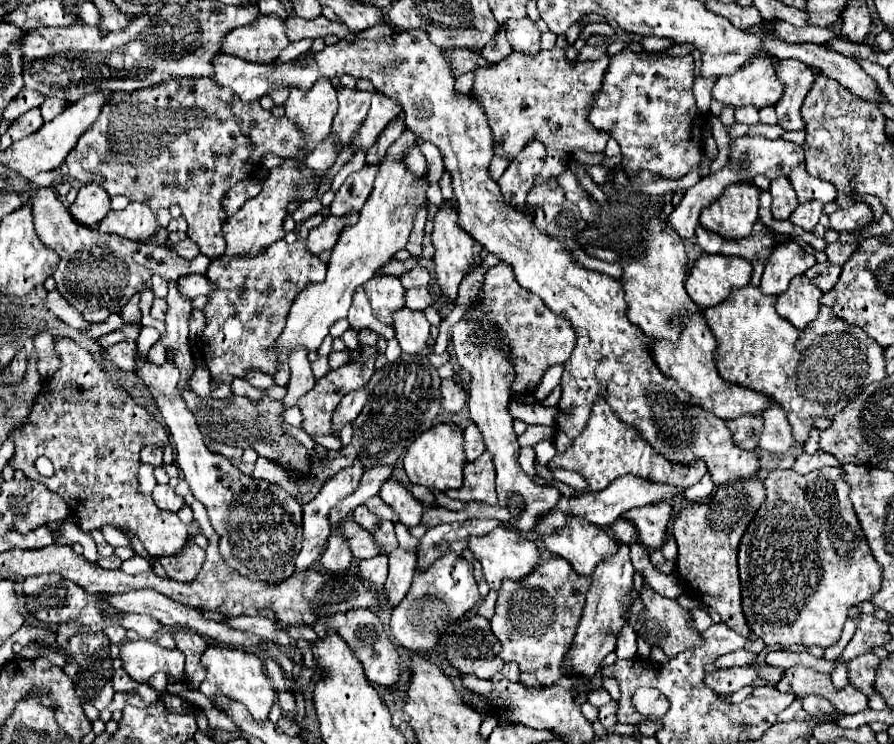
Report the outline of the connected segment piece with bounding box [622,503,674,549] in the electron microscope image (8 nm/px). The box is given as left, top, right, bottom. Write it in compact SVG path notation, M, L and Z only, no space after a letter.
M654 503L654 505L646 505L646 507L634 507L626 513L622 513L622 517L630 519L636 525L644 547L660 549L664 543L664 533L666 533L672 513L674 511L668 503Z

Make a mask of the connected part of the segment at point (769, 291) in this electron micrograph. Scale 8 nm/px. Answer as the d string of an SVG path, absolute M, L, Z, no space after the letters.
M788 239L774 247L774 253L766 261L760 289L766 295L780 295L790 285L792 277L802 275L816 263L814 255L808 255L796 241Z

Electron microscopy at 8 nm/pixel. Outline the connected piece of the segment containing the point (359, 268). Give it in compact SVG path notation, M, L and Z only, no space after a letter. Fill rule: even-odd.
M404 131L402 137L388 149L388 157L378 167L374 189L360 211L358 223L352 227L346 227L336 247L332 249L326 281L306 287L294 301L288 313L286 329L278 337L278 343L276 343L276 351L280 353L280 361L282 361L278 373L274 375L276 385L286 385L290 379L290 369L288 369L290 353L296 351L298 347L308 347L308 351L318 349L322 339L328 335L330 325L348 315L354 289L366 283L388 261L392 261L396 251L406 247L406 241L414 223L414 211L420 207L422 199L426 199L426 189L428 189L426 179L416 181L410 175L410 171L402 167L404 151L410 147L410 143L420 143L420 139L418 135L410 135L410 131Z

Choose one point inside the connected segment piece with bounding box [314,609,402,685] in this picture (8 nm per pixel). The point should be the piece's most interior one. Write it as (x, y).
(363, 631)

